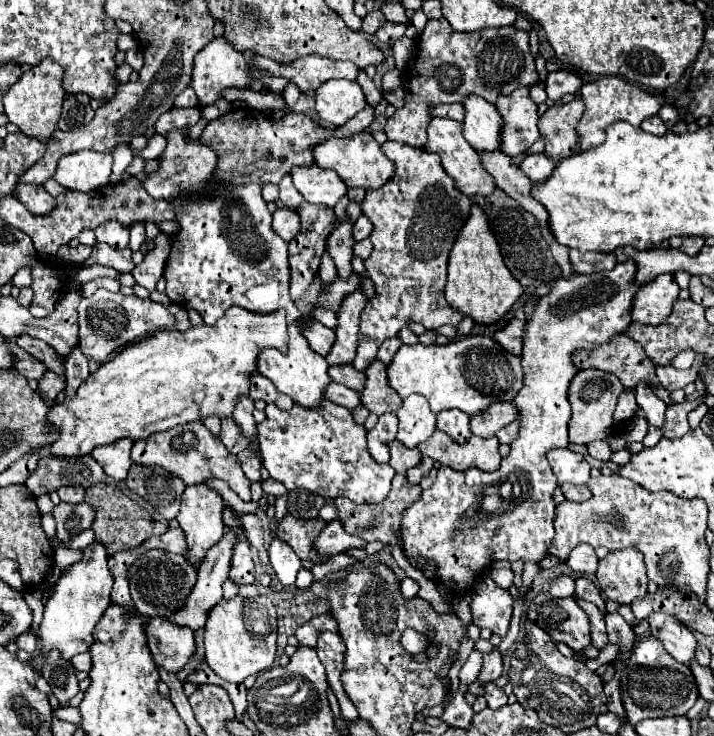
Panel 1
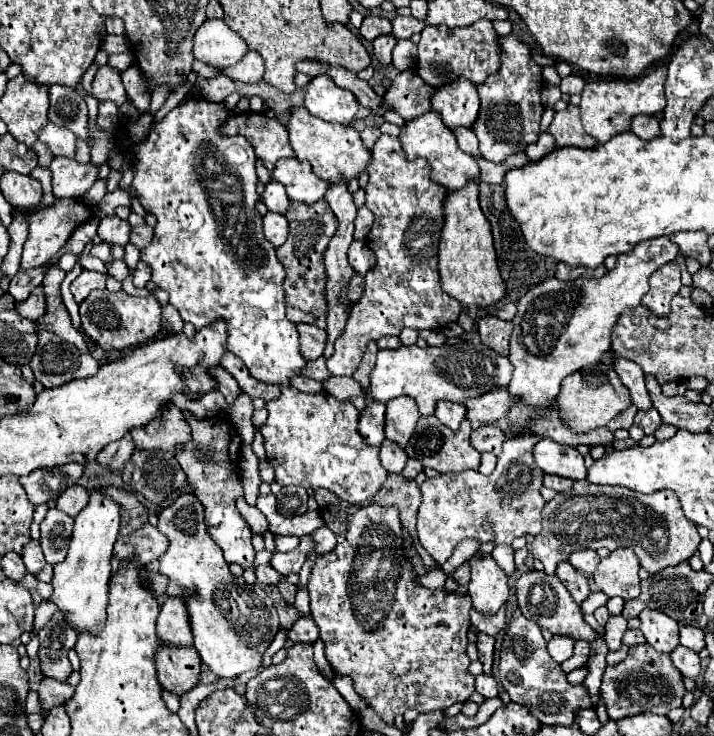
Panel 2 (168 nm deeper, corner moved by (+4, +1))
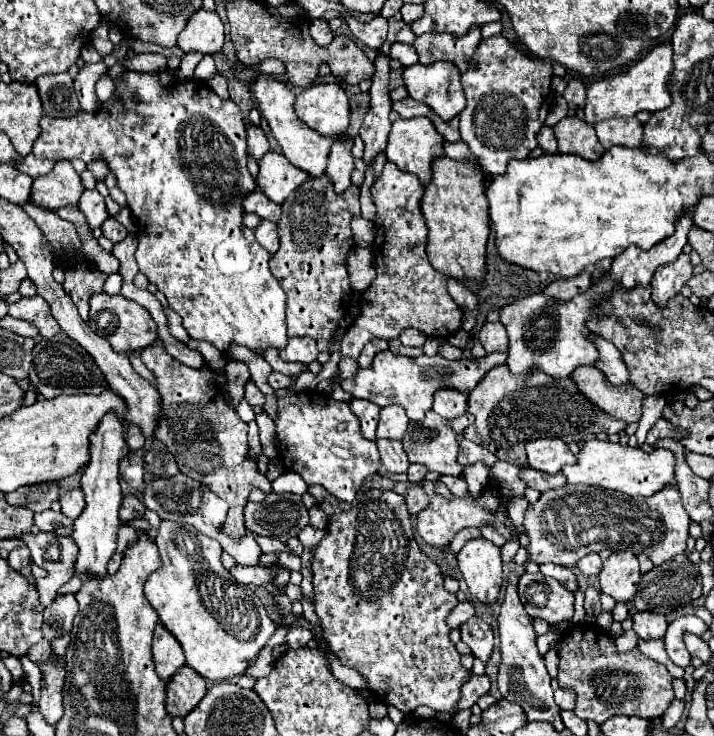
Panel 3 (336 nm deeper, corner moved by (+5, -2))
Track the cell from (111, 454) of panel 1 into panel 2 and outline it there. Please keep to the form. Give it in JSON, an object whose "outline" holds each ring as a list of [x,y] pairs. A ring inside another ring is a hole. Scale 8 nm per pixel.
{"outline":[[[130,434],[122,436],[122,440],[116,440],[114,444],[108,444],[98,456],[98,464],[108,468],[110,472],[120,472],[124,468],[124,464],[130,460],[134,452],[134,440]]]}

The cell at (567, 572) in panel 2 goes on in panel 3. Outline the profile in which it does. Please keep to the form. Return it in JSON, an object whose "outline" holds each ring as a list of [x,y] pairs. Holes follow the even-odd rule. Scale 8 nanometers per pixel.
{"outline":[[[545,563],[539,567],[539,571],[547,577],[553,577],[557,579],[561,585],[565,585],[569,591],[575,591],[577,589],[577,579],[575,579],[575,573],[569,569],[569,567],[561,567],[561,565],[555,565],[555,563]]]}

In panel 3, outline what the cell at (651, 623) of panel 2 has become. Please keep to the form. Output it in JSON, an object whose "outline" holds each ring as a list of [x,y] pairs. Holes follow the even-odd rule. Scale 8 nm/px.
{"outline":[[[637,611],[633,615],[633,631],[641,639],[659,639],[665,635],[667,619],[653,611]]]}

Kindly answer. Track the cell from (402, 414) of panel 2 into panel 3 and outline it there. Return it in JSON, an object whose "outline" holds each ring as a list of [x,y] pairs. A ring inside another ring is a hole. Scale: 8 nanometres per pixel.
{"outline":[[[397,405],[383,407],[375,437],[377,439],[401,439],[405,435],[407,423],[409,423],[409,419],[407,419],[405,411],[401,411],[401,407],[397,407]]]}

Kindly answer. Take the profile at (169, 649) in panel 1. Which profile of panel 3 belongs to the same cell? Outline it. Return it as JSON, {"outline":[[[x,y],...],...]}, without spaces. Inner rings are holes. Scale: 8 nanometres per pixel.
{"outline":[[[181,667],[167,685],[167,711],[171,717],[185,717],[207,693],[207,683],[189,667]]]}

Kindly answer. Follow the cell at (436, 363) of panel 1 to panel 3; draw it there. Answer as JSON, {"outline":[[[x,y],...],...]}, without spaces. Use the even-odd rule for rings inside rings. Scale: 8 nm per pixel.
{"outline":[[[387,349],[375,355],[371,367],[359,369],[353,379],[341,381],[341,387],[353,397],[373,401],[379,407],[393,405],[393,403],[401,405],[411,421],[421,421],[425,417],[425,411],[431,409],[433,391],[437,391],[437,387],[457,387],[459,391],[471,391],[491,367],[503,365],[507,361],[507,355],[509,355],[507,351],[497,351],[477,361],[469,361],[469,359],[447,361],[441,355],[435,355],[435,357],[421,355],[413,359],[413,357],[395,355]]]}

